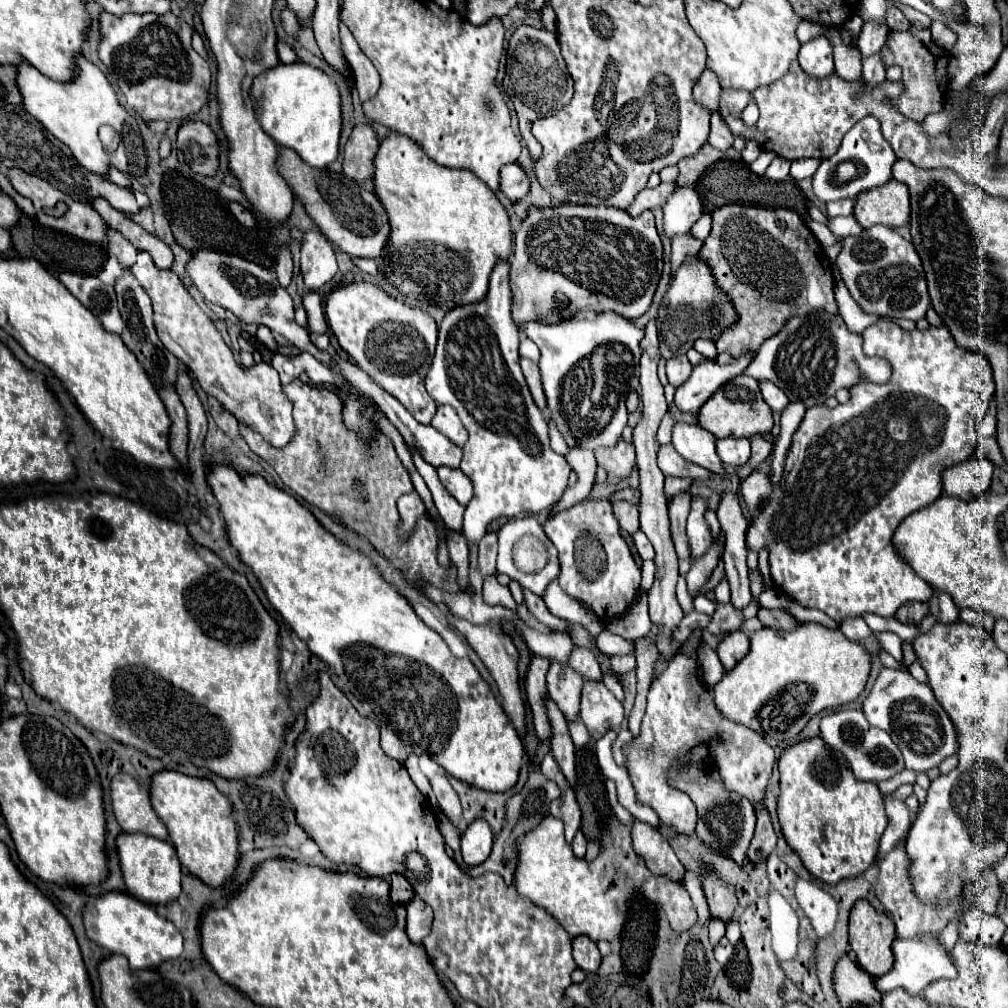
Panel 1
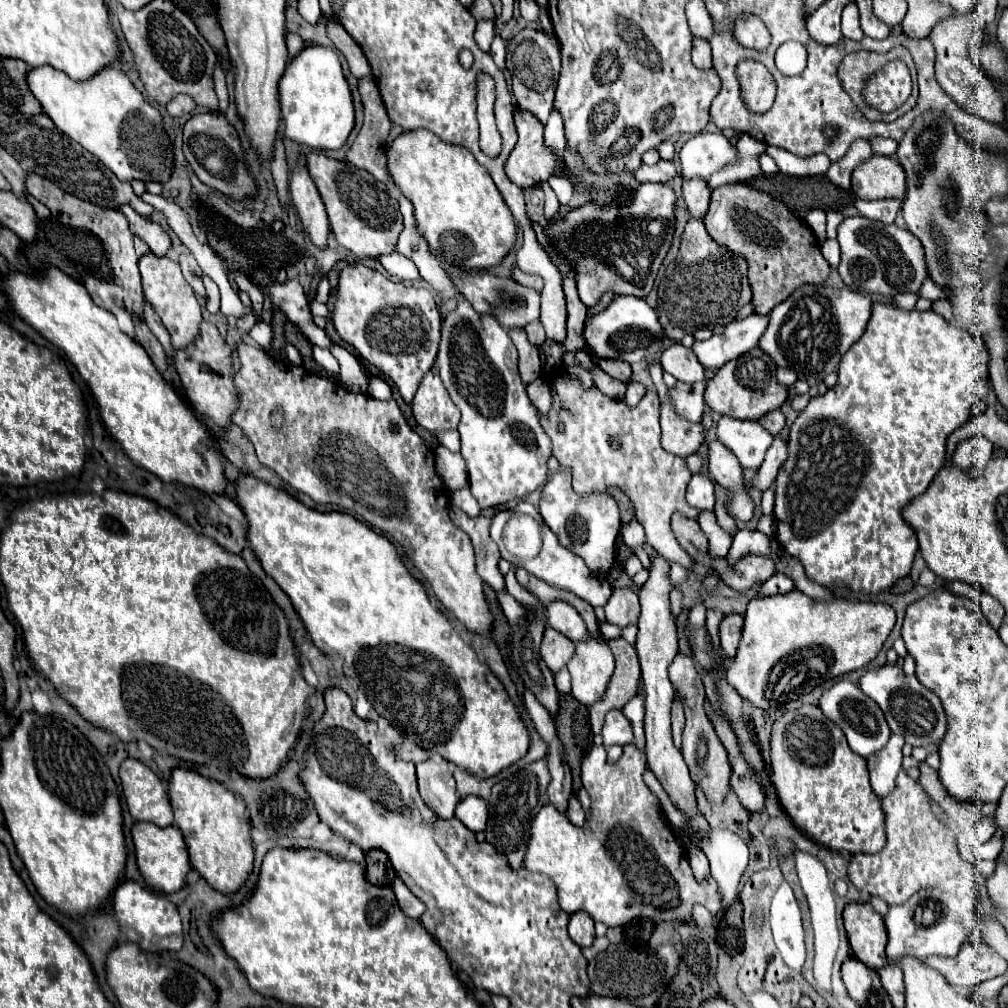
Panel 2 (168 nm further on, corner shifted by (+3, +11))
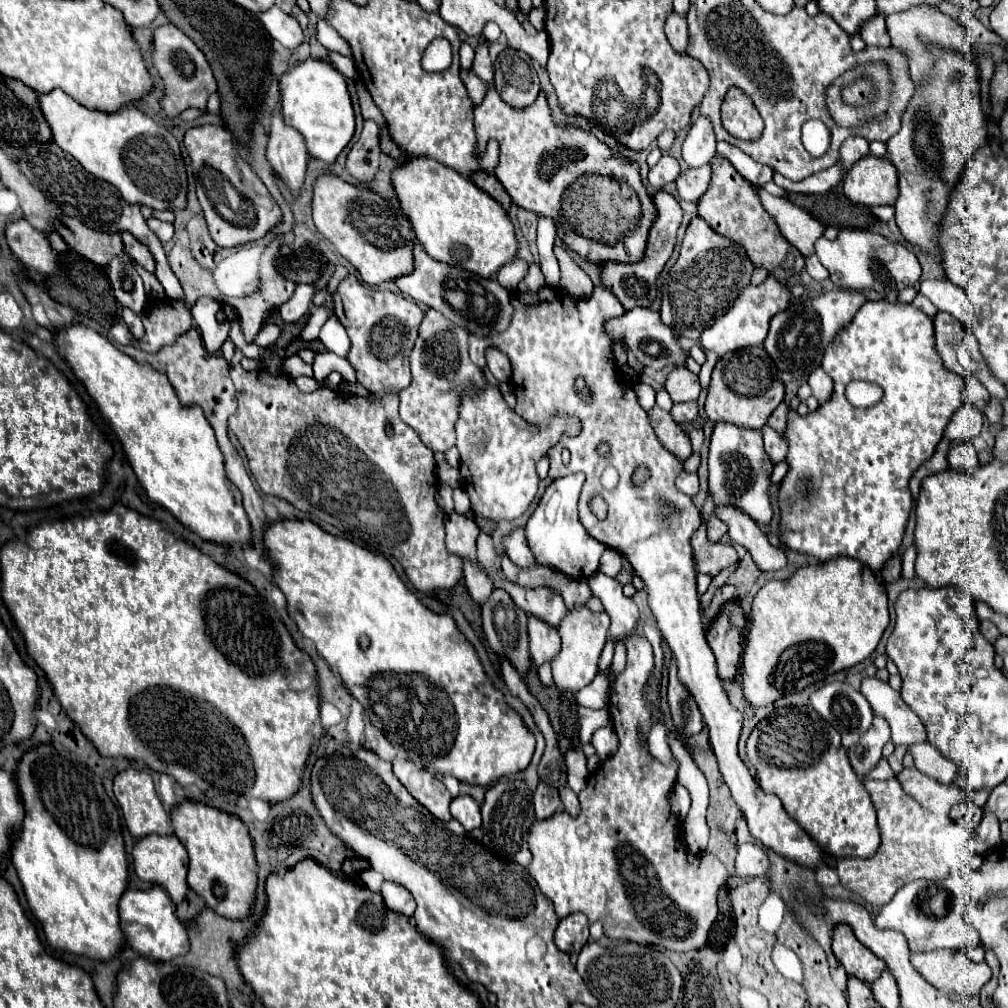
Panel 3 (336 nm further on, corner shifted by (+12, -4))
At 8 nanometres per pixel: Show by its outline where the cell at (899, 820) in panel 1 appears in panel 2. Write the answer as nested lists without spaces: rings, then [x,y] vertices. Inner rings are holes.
[[[893,734],[889,736],[889,742],[873,756],[867,758],[867,768],[869,768],[869,778],[871,778],[871,786],[873,792],[883,798],[887,796],[893,786],[895,786],[895,776],[901,770],[901,748],[903,748],[903,736],[901,734]]]

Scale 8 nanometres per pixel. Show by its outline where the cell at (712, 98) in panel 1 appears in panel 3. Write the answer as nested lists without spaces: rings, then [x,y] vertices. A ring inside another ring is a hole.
[[[672,13],[666,21],[666,35],[672,45],[672,49],[680,55],[686,55],[686,45],[688,45],[688,29],[686,29],[686,19],[680,17],[678,13]]]

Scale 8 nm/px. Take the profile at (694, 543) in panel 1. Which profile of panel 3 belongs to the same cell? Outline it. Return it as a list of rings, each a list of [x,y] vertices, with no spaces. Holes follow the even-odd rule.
[[[682,471],[676,479],[676,487],[678,487],[678,491],[682,491],[688,497],[696,497],[696,493],[698,493],[698,475]]]

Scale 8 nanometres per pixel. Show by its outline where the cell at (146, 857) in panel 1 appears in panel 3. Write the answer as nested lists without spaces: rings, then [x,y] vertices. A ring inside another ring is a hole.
[[[148,835],[140,839],[132,851],[134,855],[134,869],[136,875],[142,881],[150,881],[154,885],[164,887],[164,891],[170,895],[174,903],[180,903],[186,897],[188,883],[186,883],[186,867],[188,867],[188,855],[184,845],[174,837],[162,837],[162,835]]]

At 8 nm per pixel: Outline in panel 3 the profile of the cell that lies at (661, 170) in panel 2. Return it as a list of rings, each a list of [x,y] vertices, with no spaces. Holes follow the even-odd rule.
[[[668,153],[662,155],[662,159],[648,171],[648,183],[656,189],[662,189],[666,183],[676,181],[680,175],[680,165],[674,157],[670,157]]]

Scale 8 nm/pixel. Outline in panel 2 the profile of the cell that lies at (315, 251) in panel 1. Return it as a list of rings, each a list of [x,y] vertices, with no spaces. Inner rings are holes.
[[[299,162],[289,172],[289,194],[291,200],[301,216],[303,230],[309,234],[315,246],[325,248],[327,246],[327,232],[329,232],[329,220],[323,206],[323,200],[319,196],[319,190],[315,182],[309,176],[309,170],[303,162]]]

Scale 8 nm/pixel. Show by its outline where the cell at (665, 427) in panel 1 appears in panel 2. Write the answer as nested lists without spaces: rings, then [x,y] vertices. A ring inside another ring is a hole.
[[[679,382],[675,388],[671,388],[671,400],[677,408],[677,414],[687,418],[689,422],[701,422],[701,414],[705,410],[703,390],[705,390],[703,382],[695,382],[695,384]]]

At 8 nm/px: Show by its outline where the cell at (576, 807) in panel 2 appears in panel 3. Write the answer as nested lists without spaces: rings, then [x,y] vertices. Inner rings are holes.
[[[564,787],[564,789],[560,791],[560,799],[562,799],[562,807],[564,807],[564,811],[566,811],[568,815],[572,815],[572,817],[580,815],[580,805],[578,805],[578,797],[576,797],[576,795],[572,793],[572,789]]]

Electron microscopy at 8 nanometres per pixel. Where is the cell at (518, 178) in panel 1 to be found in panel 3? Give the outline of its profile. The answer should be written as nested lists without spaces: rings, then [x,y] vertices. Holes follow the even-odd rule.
[[[490,89],[484,103],[474,109],[474,127],[476,135],[484,131],[486,137],[494,137],[500,143],[500,163],[494,171],[496,179],[502,183],[502,187],[508,191],[512,201],[518,207],[536,211],[538,215],[546,213],[556,221],[556,235],[576,253],[580,253],[590,263],[604,263],[604,261],[638,261],[644,257],[644,245],[648,237],[648,229],[652,225],[652,219],[656,217],[656,209],[652,205],[652,199],[648,197],[648,203],[644,203],[644,211],[640,211],[640,227],[620,239],[620,243],[608,245],[608,243],[584,243],[580,235],[575,233],[566,217],[561,214],[564,191],[568,191],[568,183],[572,179],[578,179],[578,175],[584,175],[584,171],[596,171],[596,175],[608,175],[610,179],[624,179],[632,191],[646,191],[640,181],[640,171],[634,161],[622,159],[620,155],[612,155],[610,149],[598,141],[594,135],[568,129],[568,127],[556,127],[550,109],[546,103],[546,95],[540,93],[536,103],[528,109],[514,109],[508,103],[504,103],[496,89]]]

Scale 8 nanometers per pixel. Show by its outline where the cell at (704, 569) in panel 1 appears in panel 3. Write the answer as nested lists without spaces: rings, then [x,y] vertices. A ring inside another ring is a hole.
[[[764,427],[762,433],[764,433],[764,449],[766,449],[766,455],[768,455],[768,459],[772,461],[772,465],[778,465],[780,461],[786,459],[788,445],[786,445],[784,439],[780,437],[780,433],[776,433],[776,431],[770,429],[770,427]]]

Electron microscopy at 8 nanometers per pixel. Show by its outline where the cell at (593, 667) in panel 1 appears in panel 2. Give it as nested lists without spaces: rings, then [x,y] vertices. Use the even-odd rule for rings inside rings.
[[[555,600],[555,602],[547,604],[545,610],[547,610],[547,622],[553,628],[563,632],[565,636],[571,636],[573,642],[585,640],[585,636],[587,636],[585,622],[571,604],[567,604],[563,600]]]

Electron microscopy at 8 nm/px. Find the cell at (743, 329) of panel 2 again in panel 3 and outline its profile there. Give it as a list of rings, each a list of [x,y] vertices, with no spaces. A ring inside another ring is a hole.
[[[768,275],[768,279],[760,285],[760,287],[754,287],[754,285],[748,285],[740,297],[734,301],[734,305],[720,317],[716,319],[716,323],[712,327],[708,327],[700,341],[702,345],[708,349],[708,351],[714,351],[718,357],[730,353],[730,351],[738,351],[738,349],[744,349],[744,347],[758,347],[764,343],[766,335],[768,335],[768,323],[770,319],[784,311],[788,307],[788,301],[792,295],[802,295],[804,293],[804,287],[802,283],[798,285],[792,285],[792,287],[784,287],[780,285],[772,275]]]

